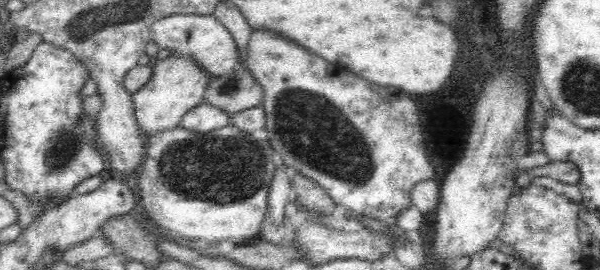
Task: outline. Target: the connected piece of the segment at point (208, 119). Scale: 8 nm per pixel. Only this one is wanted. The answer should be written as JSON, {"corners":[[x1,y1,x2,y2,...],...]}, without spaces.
{"corners":[[203,101,183,115,180,125,191,131,207,133,231,124,230,115,229,111]]}

